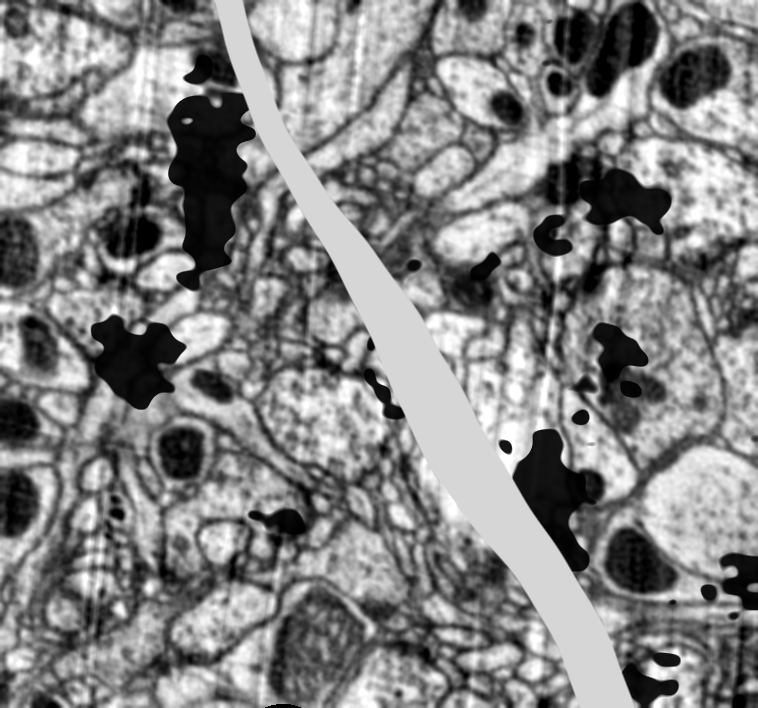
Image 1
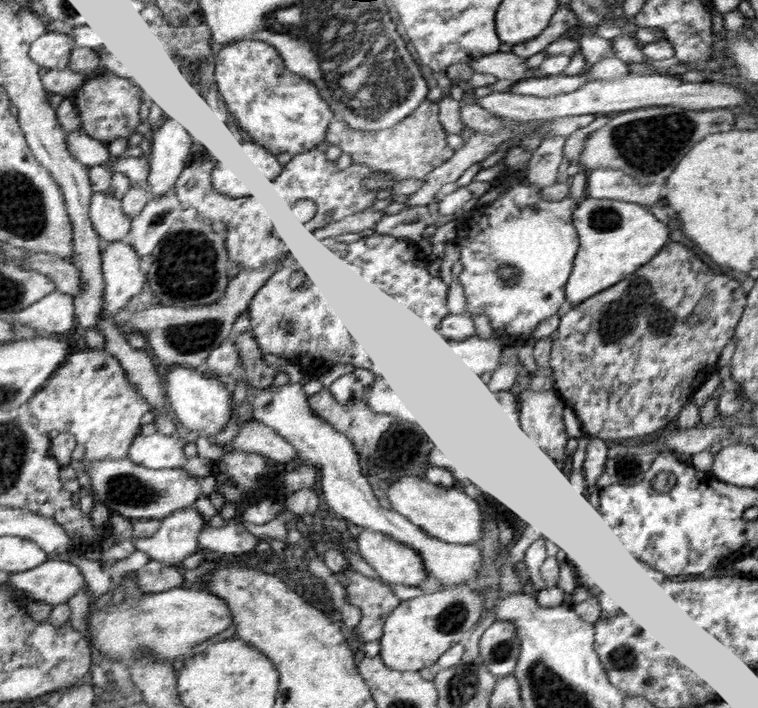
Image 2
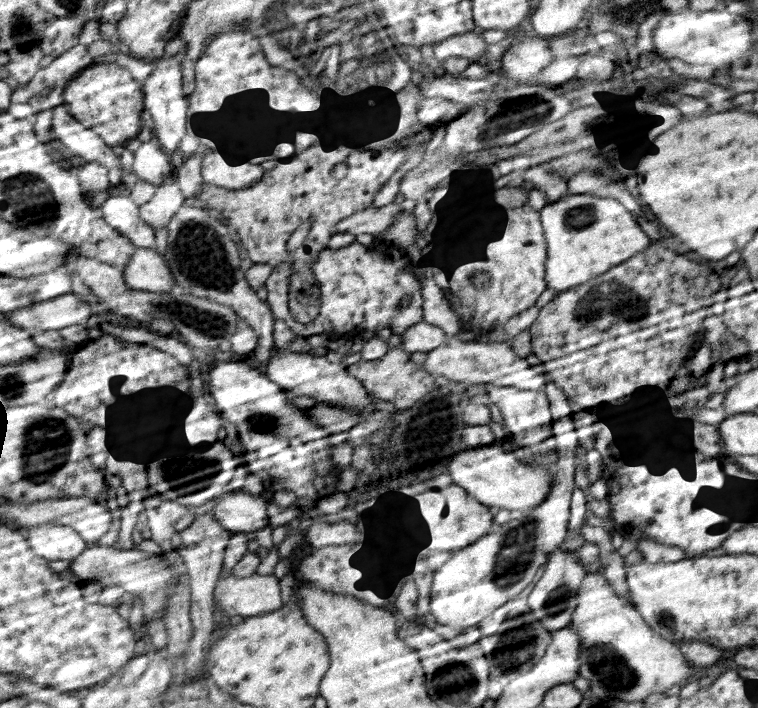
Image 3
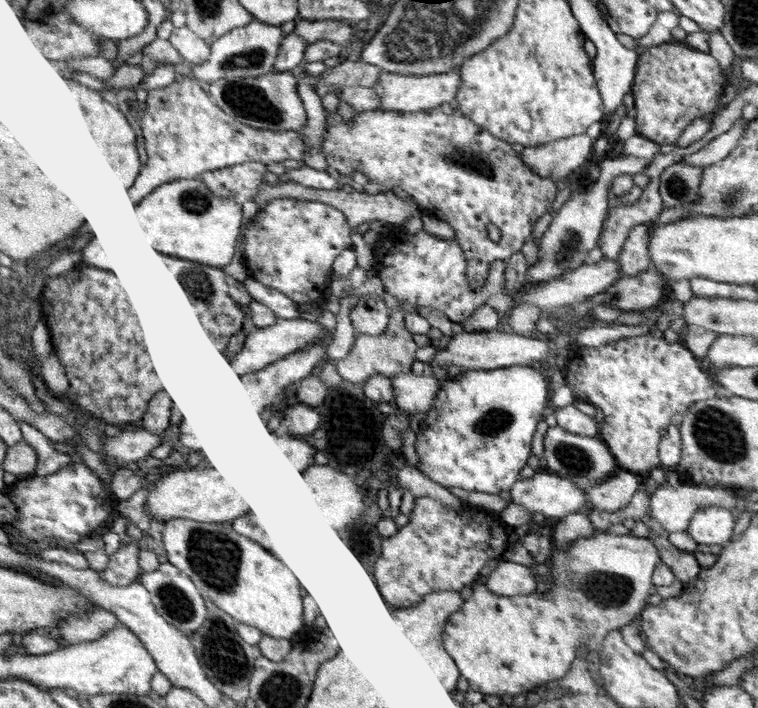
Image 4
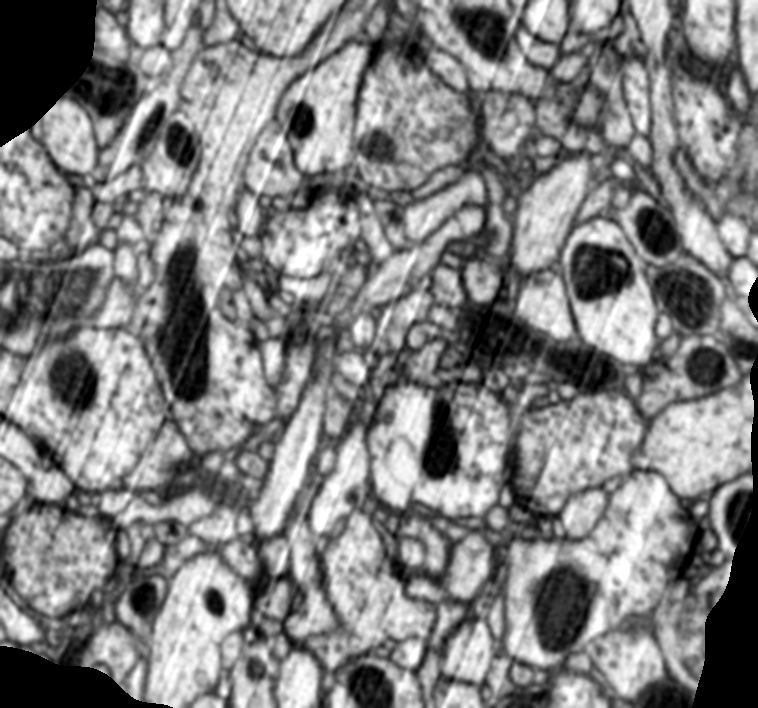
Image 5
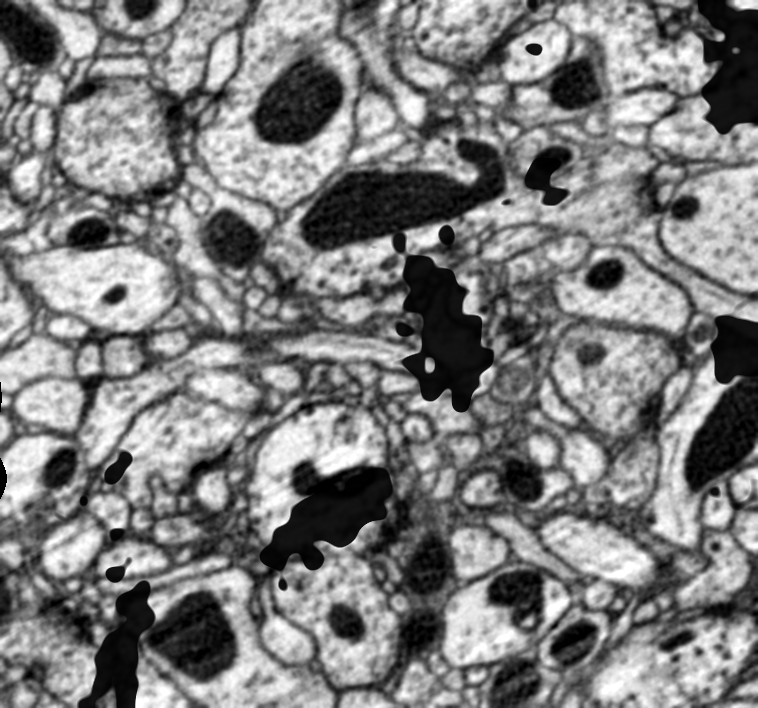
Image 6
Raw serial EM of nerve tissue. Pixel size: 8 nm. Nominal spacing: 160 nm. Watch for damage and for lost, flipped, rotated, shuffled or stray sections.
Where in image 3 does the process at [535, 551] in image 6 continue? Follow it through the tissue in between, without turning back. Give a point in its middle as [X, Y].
[735, 601]

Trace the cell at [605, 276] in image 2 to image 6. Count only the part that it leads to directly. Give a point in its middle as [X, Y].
[614, 285]

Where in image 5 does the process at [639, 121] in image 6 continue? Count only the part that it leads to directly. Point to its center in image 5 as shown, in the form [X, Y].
[146, 19]

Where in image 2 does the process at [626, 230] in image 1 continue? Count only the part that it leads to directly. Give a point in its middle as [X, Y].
[597, 454]

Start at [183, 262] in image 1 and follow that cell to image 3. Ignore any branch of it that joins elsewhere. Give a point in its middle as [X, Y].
[199, 426]

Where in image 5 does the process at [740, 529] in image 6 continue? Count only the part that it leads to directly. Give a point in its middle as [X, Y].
[596, 7]

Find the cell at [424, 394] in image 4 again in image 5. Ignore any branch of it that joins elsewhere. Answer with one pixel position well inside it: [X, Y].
[420, 367]

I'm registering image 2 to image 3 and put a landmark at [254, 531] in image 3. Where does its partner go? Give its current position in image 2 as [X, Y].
[215, 549]

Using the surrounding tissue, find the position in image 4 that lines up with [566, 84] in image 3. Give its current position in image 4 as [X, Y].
[207, 73]

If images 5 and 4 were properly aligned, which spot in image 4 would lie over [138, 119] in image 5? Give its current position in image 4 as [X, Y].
[231, 49]

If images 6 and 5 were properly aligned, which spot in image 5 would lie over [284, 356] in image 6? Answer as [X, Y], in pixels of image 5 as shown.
[307, 445]

